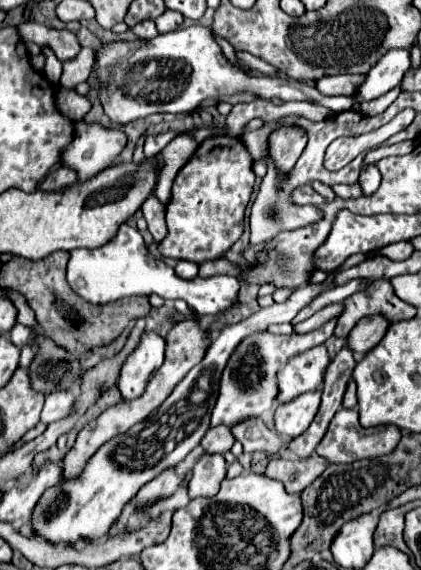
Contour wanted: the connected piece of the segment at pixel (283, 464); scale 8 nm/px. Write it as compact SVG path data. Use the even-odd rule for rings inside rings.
M311 455L307 459L271 459L265 475L271 479L279 479L287 493L301 493L309 487L319 473L327 467L327 459L321 455Z

